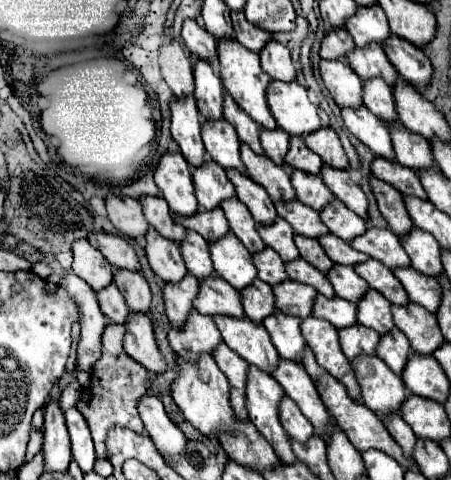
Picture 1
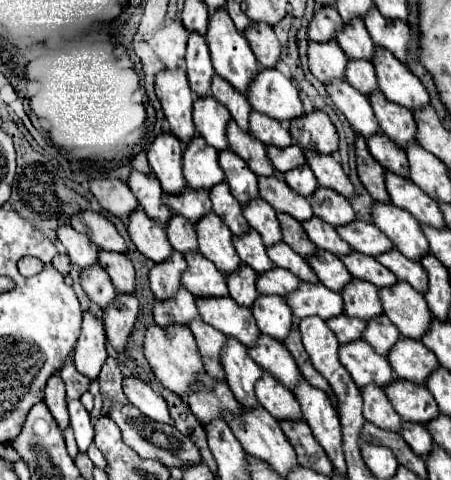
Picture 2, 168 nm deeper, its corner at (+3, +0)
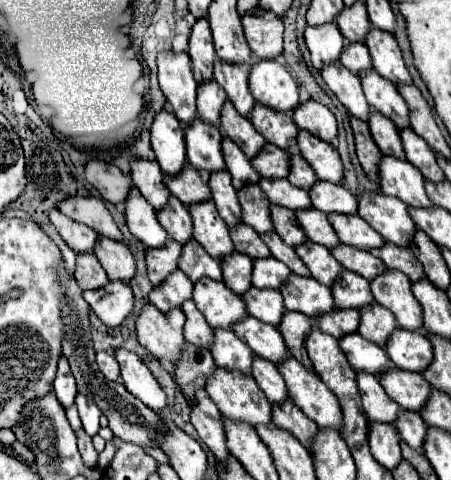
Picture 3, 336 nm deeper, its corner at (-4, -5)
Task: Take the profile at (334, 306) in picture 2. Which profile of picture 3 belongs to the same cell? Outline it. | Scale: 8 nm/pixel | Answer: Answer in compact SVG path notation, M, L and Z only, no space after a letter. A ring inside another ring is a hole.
M291 274L281 294L283 294L287 310L301 312L313 320L335 310L331 288L319 284L315 278Z

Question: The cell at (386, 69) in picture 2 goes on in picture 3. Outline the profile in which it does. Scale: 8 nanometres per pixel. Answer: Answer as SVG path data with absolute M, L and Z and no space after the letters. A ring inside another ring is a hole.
M371 30L371 34L367 36L367 48L371 52L373 58L373 66L375 70L391 80L395 86L397 84L413 84L411 74L403 62L401 50L393 38L393 34L383 34L381 30Z

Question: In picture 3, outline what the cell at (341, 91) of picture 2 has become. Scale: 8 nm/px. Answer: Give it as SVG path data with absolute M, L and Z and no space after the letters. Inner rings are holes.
M331 64L327 70L321 70L321 76L329 90L337 96L337 100L349 110L351 116L367 122L369 120L369 104L361 90L361 80L355 78L349 70L343 70L343 64Z

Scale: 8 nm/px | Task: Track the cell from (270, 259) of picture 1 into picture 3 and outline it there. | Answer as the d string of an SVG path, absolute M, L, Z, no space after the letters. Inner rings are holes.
M239 224L239 226L231 228L231 238L233 238L235 250L241 252L241 254L247 254L253 260L271 256L265 242L259 238L259 234L247 224Z

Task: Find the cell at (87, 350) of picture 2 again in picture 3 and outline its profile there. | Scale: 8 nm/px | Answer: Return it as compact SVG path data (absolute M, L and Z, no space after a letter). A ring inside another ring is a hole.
M97 352L97 366L107 380L117 380L119 378L119 364L117 364L115 356L111 356L107 352Z

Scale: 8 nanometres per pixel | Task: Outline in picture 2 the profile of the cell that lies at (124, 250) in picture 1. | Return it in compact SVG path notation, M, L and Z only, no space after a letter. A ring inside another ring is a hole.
M80 211L76 213L76 217L72 217L70 225L80 231L86 233L90 237L92 243L96 243L100 249L106 251L116 251L116 253L126 253L126 243L120 237L120 233L116 231L116 227L100 213L96 211Z

